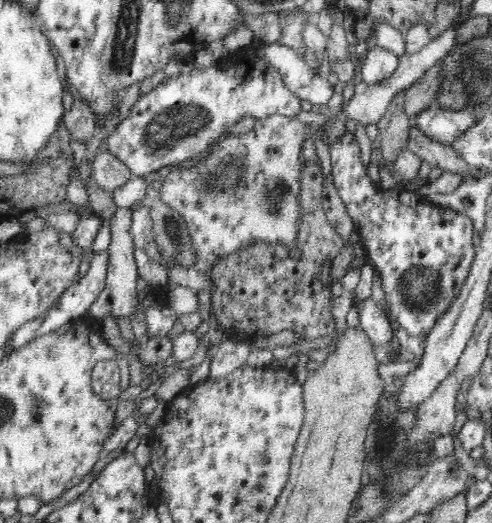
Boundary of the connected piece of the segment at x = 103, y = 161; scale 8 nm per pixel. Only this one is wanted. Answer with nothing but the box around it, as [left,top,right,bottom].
[92,151,133,192]

